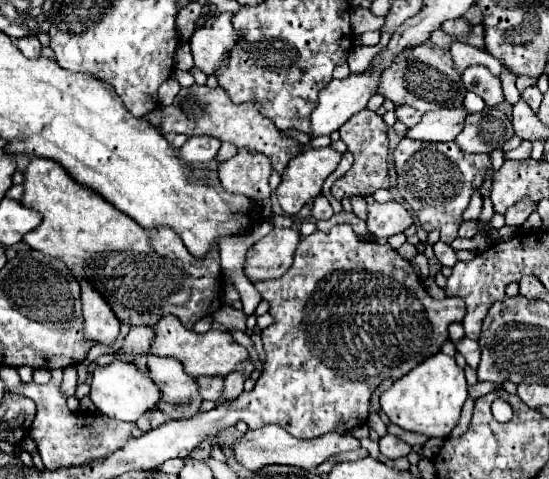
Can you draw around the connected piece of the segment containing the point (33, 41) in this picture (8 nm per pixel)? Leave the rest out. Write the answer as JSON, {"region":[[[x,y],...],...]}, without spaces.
{"region":[[[26,36],[16,40],[18,48],[24,52],[24,56],[40,56],[40,42],[36,36]]]}

